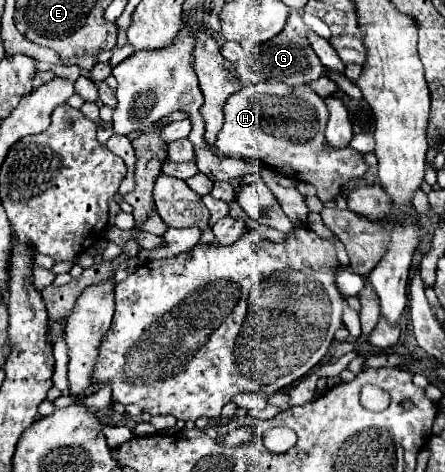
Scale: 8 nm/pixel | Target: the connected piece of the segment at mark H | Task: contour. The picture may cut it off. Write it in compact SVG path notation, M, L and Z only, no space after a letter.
M254 84L232 94L224 104L224 126L214 140L214 148L228 154L240 154L262 160L270 170L290 176L296 182L308 182L318 188L322 202L332 202L342 188L368 170L364 156L354 148L332 148L326 138L328 110L324 100L310 86L284 88L284 96L274 84Z

